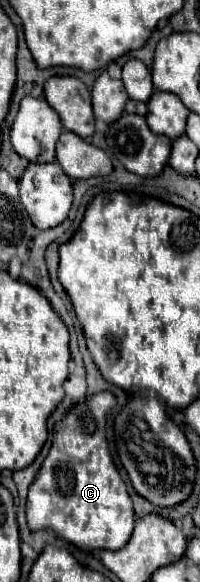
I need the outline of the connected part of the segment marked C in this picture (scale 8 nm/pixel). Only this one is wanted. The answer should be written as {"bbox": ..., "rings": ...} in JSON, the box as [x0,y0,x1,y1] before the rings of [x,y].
{"bbox":[27,392,135,550],"rings":[[[97,392],[87,396],[85,402],[75,404],[61,422],[53,428],[53,446],[29,490],[27,500],[27,524],[31,530],[53,528],[61,538],[73,542],[81,550],[121,550],[131,538],[135,526],[133,502],[127,492],[125,482],[121,480],[119,470],[113,464],[109,454],[109,442],[105,432],[107,414],[117,406],[117,400],[111,392]]]}

